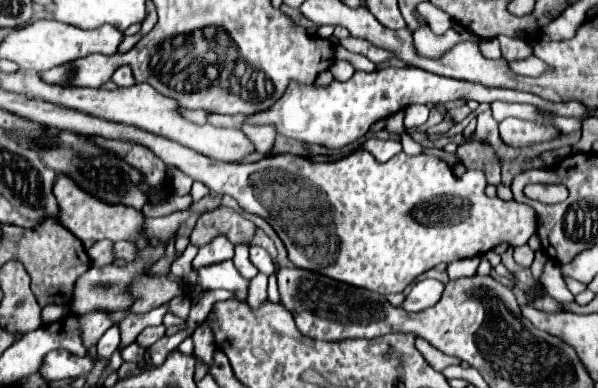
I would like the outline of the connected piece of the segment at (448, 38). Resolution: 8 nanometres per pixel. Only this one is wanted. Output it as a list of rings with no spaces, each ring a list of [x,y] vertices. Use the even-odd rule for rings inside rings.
[[[421,26],[419,30],[413,32],[415,52],[425,58],[437,58],[437,56],[441,56],[441,52],[449,52],[449,48],[453,48],[453,44],[459,44],[465,40],[477,40],[477,36],[473,36],[467,30],[463,30],[463,32],[447,30],[443,36],[435,38],[435,34],[429,30],[429,26]]]

